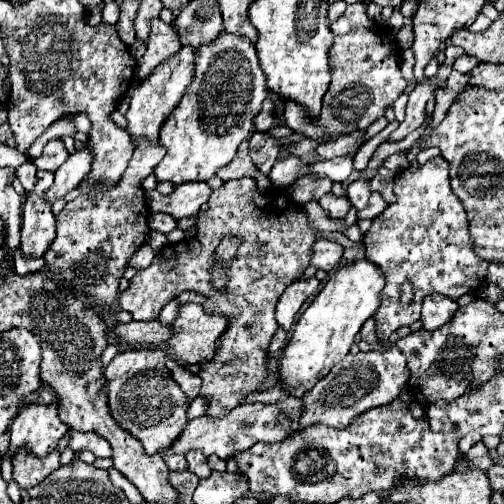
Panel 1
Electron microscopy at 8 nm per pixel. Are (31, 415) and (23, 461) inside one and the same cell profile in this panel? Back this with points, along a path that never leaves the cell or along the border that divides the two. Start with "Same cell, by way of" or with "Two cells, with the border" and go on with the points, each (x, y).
Two cells, with the border (11, 460), (13, 455), (16, 455), (16, 452), (19, 452), (22, 448), (27, 448), (37, 457), (49, 456), (50, 452), (57, 450)

